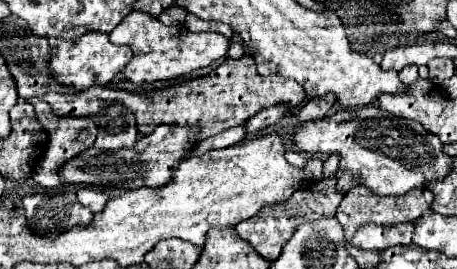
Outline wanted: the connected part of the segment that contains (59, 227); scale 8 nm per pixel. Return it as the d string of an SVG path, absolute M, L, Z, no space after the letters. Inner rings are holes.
M52 189L46 193L22 197L28 227L46 239L56 239L60 233L74 225L88 225L92 211L78 203L76 193L70 189Z

